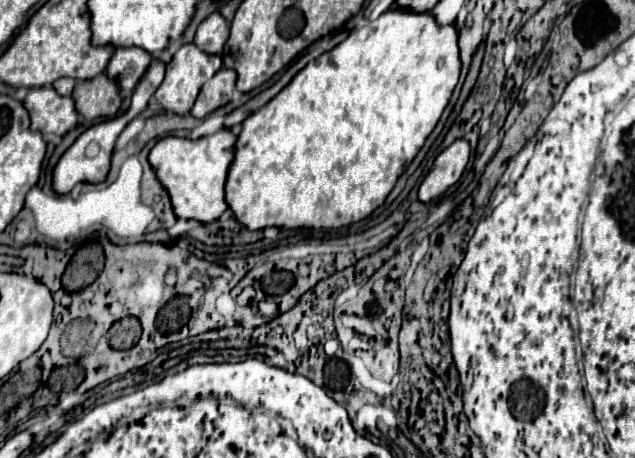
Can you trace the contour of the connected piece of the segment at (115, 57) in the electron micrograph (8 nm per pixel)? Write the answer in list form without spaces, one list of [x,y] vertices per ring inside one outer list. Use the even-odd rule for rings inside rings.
[[[116,48],[106,66],[106,76],[118,84],[122,94],[130,94],[150,64],[150,54],[142,48]]]

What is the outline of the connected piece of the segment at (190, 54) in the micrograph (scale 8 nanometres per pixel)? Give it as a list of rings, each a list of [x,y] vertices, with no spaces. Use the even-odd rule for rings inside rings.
[[[184,44],[184,46],[180,46],[180,50],[174,54],[172,62],[166,64],[164,82],[162,82],[160,88],[156,90],[154,98],[164,106],[164,110],[170,110],[170,112],[174,112],[174,114],[186,114],[186,112],[192,110],[200,86],[202,86],[210,76],[214,76],[220,68],[222,68],[222,58],[220,58],[220,56],[206,54],[206,52],[202,52],[200,48],[196,48],[194,44]]]

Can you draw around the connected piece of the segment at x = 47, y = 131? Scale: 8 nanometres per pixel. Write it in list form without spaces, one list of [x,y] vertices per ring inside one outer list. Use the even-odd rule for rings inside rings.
[[[52,86],[28,90],[22,104],[30,114],[30,128],[42,132],[46,143],[51,142],[56,147],[66,132],[78,124],[72,98],[58,96]]]

